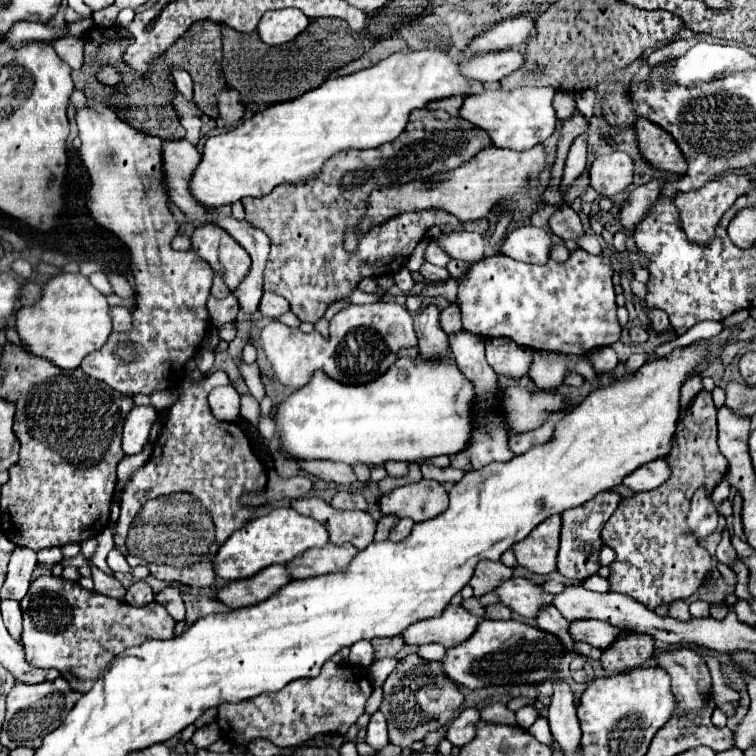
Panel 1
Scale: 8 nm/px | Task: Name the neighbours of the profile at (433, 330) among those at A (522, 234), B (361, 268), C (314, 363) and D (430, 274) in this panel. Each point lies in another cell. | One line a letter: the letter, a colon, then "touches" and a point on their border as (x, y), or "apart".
A: apart
B: apart
C: touches (414, 329)
D: apart

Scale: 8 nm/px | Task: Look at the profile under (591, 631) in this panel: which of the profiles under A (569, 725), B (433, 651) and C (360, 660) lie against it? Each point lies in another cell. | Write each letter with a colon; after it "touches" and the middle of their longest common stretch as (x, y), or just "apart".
A: apart
B: apart
C: apart

